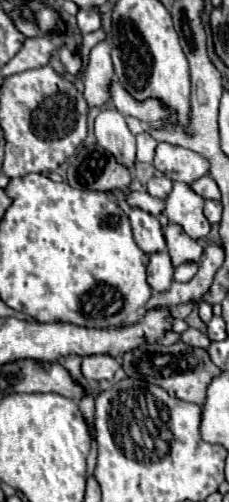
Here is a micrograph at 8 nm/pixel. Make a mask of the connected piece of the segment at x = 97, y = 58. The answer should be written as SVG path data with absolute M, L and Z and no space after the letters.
M100 42L90 52L90 62L86 68L84 78L84 98L88 108L104 106L110 98L108 86L114 78L112 60L110 60L110 46L108 42Z

